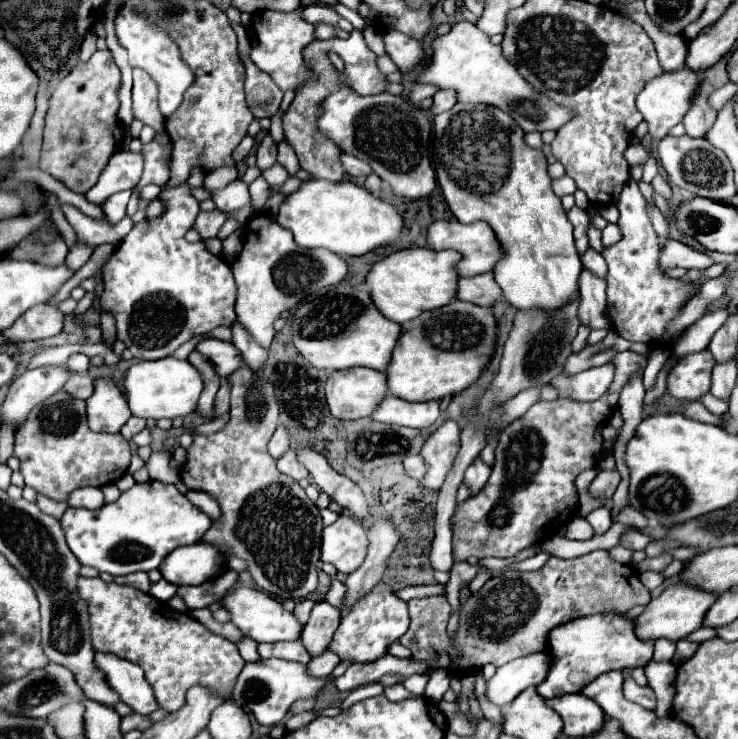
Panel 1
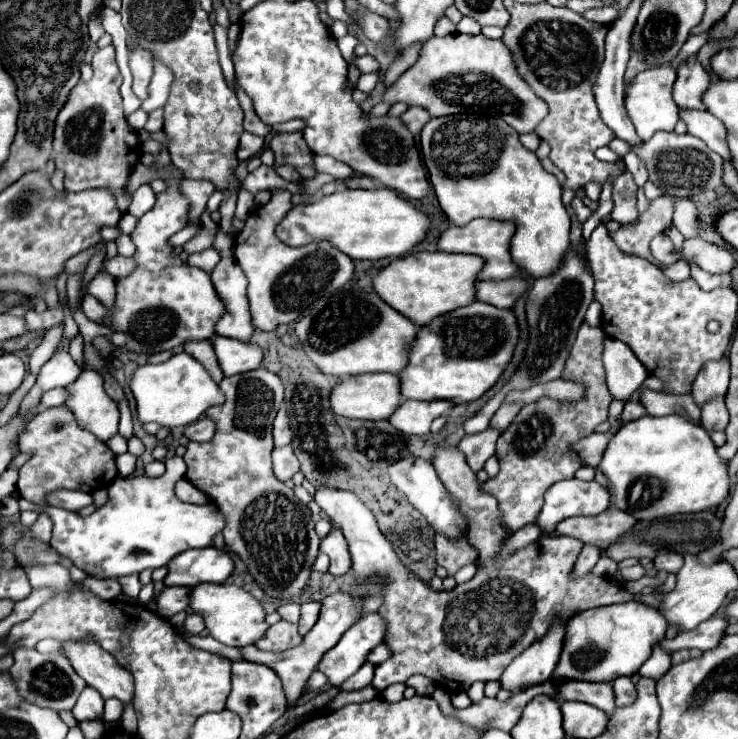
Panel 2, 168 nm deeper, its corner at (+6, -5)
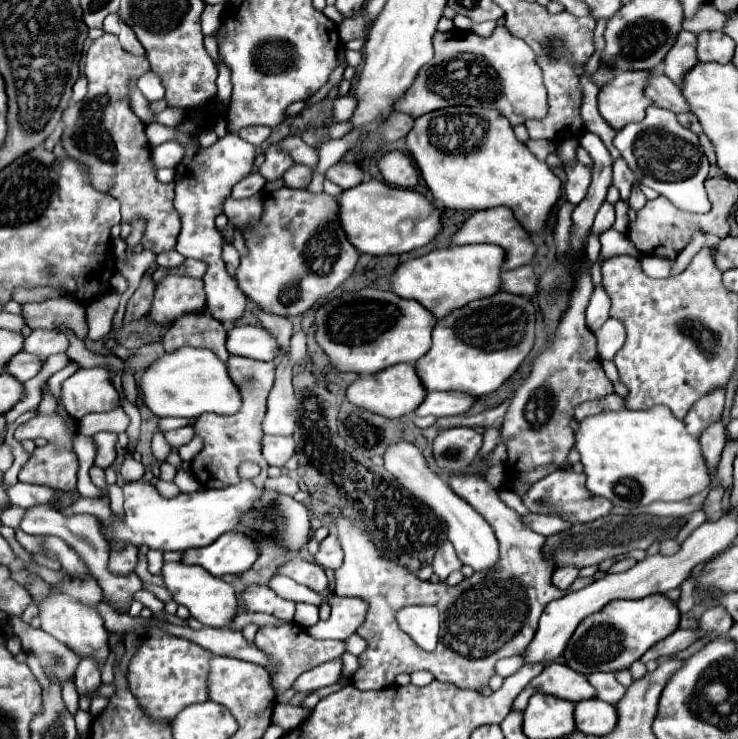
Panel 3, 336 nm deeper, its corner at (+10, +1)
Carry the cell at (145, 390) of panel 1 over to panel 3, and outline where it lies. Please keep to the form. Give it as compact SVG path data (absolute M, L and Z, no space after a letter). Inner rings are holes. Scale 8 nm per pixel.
M180 348L172 354L164 354L144 372L140 390L144 394L144 404L160 418L198 418L206 412L236 414L242 406L240 390L232 382L226 364L206 348Z

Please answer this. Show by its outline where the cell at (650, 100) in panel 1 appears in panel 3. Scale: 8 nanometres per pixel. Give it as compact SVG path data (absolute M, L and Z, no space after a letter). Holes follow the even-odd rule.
M648 72L616 74L612 82L600 88L598 110L614 130L620 130L626 124L644 118L644 110L650 106L648 98L644 98L642 92L646 76Z

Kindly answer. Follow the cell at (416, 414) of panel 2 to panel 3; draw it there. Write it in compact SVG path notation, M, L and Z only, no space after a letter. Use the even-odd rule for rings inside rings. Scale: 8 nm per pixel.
M428 392L424 406L416 410L416 416L458 416L474 406L476 398L464 392Z

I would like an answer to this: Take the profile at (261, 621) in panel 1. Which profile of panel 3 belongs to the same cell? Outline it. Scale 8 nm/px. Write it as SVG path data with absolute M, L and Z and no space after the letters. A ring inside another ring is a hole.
M164 562L164 566L162 566L162 578L164 578L164 586L172 594L174 602L186 606L188 612L190 612L190 616L194 616L204 626L226 628L230 624L230 620L234 618L236 608L238 608L234 588L228 582L224 582L224 580L208 574L204 568L200 568L200 566L188 566L184 562Z

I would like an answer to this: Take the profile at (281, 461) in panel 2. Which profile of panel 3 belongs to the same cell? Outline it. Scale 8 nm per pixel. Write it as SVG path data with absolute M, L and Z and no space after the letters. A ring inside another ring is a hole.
M262 436L262 454L270 466L284 466L288 458L294 454L296 442L294 438L284 438L284 436Z

